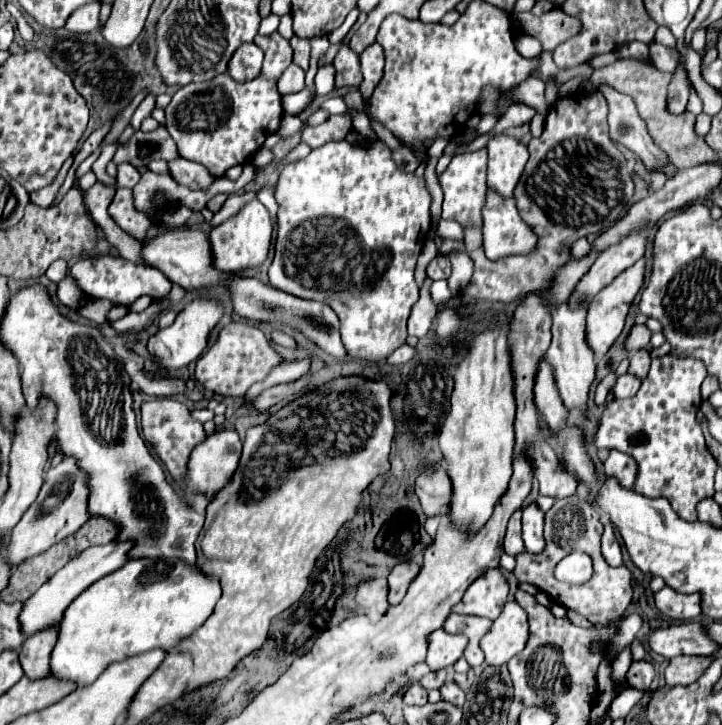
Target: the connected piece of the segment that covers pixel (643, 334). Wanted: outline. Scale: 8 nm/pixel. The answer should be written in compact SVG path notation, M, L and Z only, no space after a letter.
M635 325L625 341L625 347L627 351L639 351L639 349L645 349L649 345L649 339L651 339L651 331L647 329L647 325Z

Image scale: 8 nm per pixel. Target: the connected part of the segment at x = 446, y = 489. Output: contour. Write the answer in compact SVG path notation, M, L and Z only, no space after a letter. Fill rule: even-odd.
M441 467L431 473L423 473L417 479L417 497L421 501L425 517L447 515L451 509L451 481Z

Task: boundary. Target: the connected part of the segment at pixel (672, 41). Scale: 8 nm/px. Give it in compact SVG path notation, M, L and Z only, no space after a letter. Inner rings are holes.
M659 26L655 33L655 42L669 48L676 48L676 38L665 26Z

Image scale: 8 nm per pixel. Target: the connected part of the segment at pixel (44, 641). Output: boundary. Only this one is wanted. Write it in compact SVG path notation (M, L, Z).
M53 625L25 639L19 651L19 661L25 671L25 677L31 677L31 679L47 677L51 651L57 643L57 633L59 633L59 625Z

